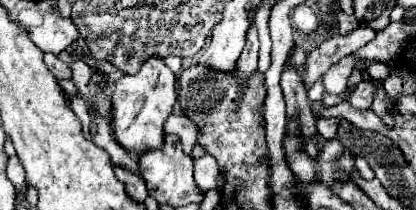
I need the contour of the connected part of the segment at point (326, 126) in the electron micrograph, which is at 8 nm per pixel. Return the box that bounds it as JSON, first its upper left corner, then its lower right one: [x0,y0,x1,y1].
[318,119,338,137]

